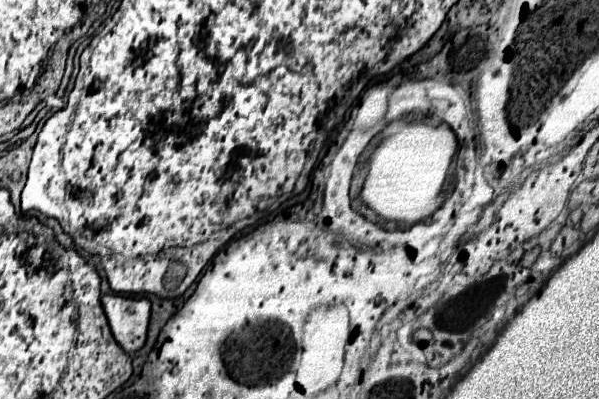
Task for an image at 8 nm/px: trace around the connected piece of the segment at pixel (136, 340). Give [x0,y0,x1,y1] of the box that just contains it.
[100,294,150,354]

